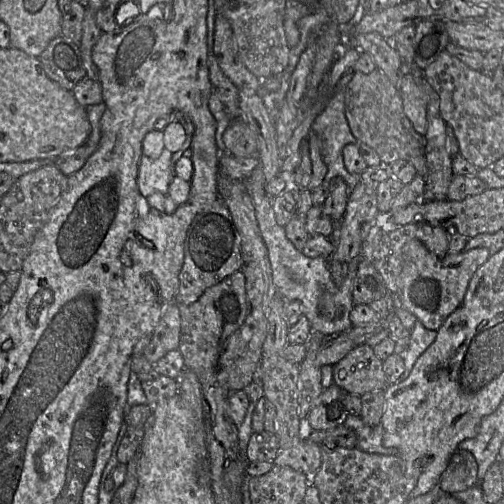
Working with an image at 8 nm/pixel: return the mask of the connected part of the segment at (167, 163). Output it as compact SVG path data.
M163 148L155 159L142 155L137 177L140 194L144 197L155 193L166 195L170 183L176 176L175 164L181 157L181 152L172 152L167 148Z

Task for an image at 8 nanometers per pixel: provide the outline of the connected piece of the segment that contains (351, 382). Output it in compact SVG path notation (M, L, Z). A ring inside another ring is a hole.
M363 343L333 365L333 384L350 395L362 396L372 391L384 391L388 382L382 361L371 346Z

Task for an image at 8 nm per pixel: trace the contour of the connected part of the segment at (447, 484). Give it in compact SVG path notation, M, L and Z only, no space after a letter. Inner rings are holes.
M457 449L451 456L438 486L443 494L454 495L476 485L477 473L478 464L474 455L467 450Z

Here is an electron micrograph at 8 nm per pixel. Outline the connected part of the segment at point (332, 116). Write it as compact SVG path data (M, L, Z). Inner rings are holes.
M344 89L327 100L324 109L312 124L312 131L322 140L322 156L327 166L324 180L330 181L334 177L341 177L351 192L360 182L360 177L347 171L341 151L345 145L357 144L358 141L346 119Z

